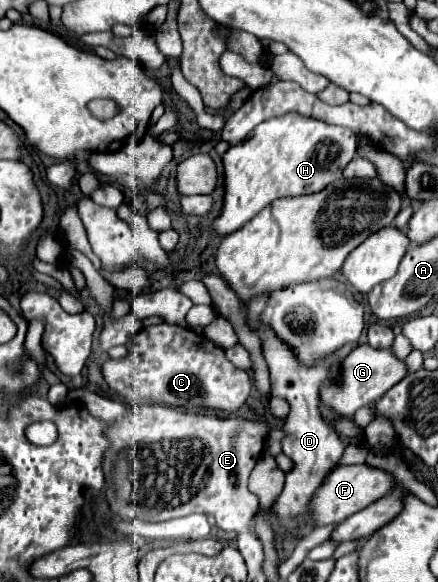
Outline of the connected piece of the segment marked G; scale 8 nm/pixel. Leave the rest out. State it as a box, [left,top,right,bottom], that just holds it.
[320,345,408,417]

